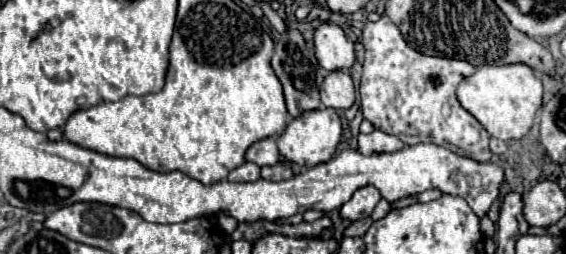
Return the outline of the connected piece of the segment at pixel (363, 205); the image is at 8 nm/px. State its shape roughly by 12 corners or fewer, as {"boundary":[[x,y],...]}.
{"boundary":[[362,186],[340,208],[346,220],[372,214],[380,200],[376,186]]}

